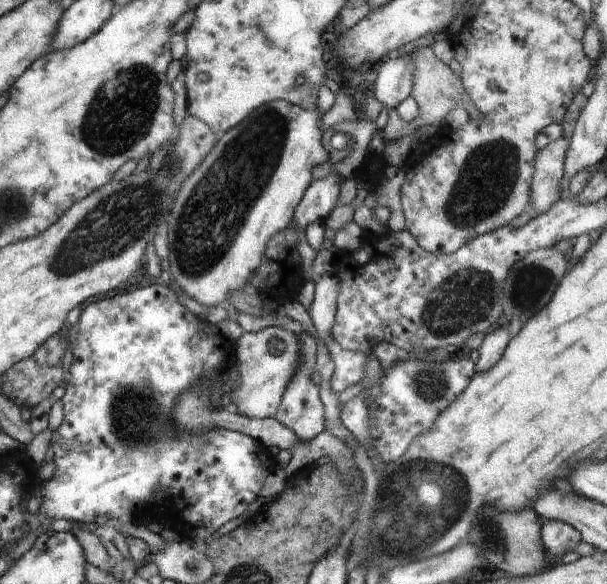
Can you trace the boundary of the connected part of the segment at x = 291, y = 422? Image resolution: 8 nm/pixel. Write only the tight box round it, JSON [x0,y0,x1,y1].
[274,330,324,440]

